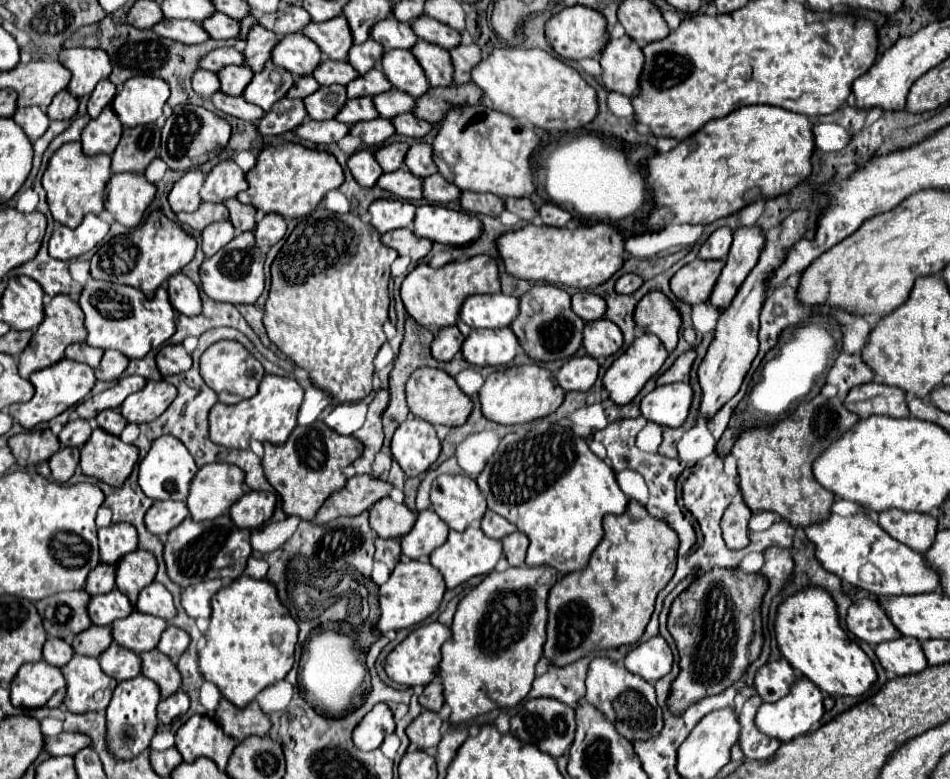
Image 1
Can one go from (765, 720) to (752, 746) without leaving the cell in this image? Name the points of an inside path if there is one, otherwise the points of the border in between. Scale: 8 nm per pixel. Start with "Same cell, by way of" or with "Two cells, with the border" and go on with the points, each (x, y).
Two cells, with the border (762, 703), (761, 707), (757, 710), (754, 719), (755, 726), (765, 736), (770, 736), (772, 739), (777, 739), (779, 740), (779, 742), (782, 743)

